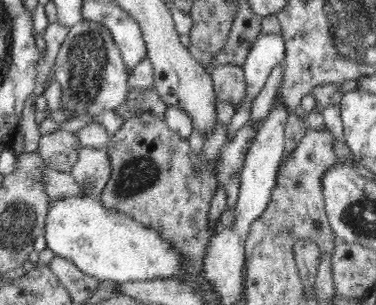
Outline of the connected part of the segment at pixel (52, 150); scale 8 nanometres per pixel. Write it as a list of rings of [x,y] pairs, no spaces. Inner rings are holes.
[[[56,129],[40,136],[36,151],[42,156],[47,167],[70,172],[78,159],[80,148],[76,132]]]

